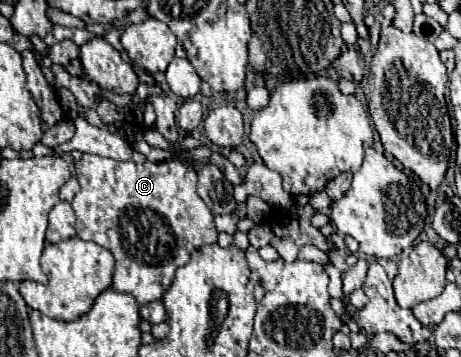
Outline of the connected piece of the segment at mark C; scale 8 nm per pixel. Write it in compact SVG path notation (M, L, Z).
M82 155L82 159L76 161L76 179L80 181L80 187L82 187L80 193L76 193L76 197L70 201L70 205L74 209L74 215L76 215L76 235L84 241L94 241L94 243L98 243L98 245L112 251L112 255L116 259L116 271L114 271L112 287L120 293L130 293L136 299L138 305L148 305L152 301L160 301L162 295L166 293L166 289L170 287L172 279L174 279L176 269L190 261L192 249L200 249L204 245L216 243L218 231L216 231L214 217L196 193L196 175L198 175L198 167L186 167L180 161L162 161L162 163L148 163L148 161L145 161L144 165L138 166L133 160L116 161L116 159L106 159L106 157L100 157L100 155Z

